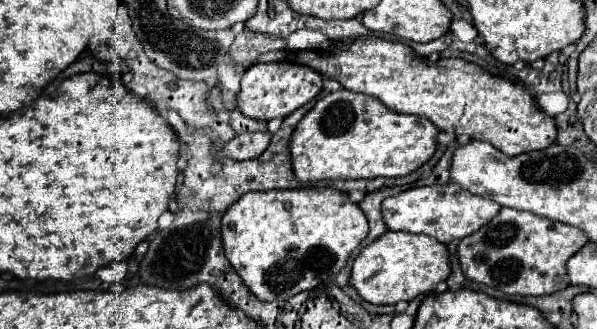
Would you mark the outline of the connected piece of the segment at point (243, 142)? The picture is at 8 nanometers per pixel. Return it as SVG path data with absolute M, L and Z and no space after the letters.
M243 133L227 141L215 155L231 157L235 161L245 161L251 157L259 157L269 145L269 133Z

